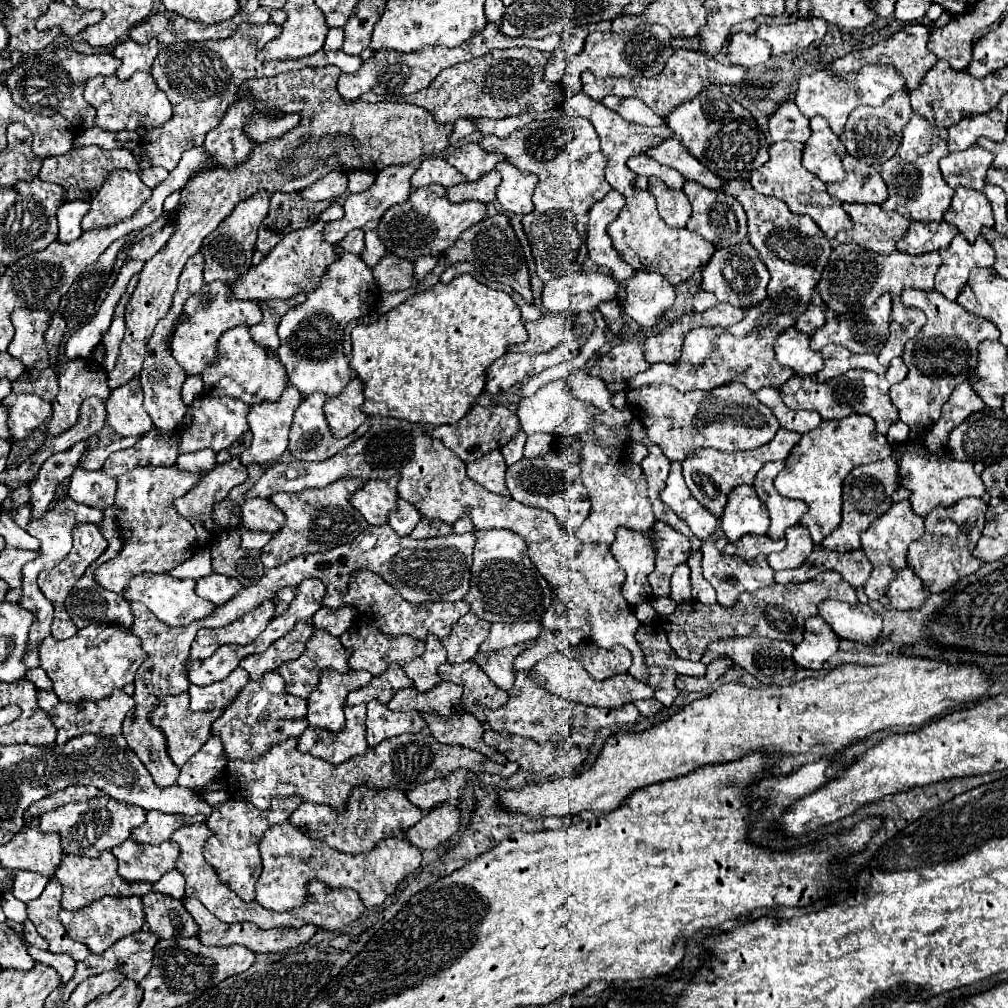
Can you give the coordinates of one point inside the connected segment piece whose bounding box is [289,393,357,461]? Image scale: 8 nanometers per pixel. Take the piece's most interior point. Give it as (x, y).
(310, 439)

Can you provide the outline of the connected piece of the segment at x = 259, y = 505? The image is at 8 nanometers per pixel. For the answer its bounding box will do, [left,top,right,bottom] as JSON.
[241,499,285,531]

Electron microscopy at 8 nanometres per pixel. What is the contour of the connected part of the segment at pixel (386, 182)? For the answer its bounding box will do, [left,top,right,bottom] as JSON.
[323,165,415,243]

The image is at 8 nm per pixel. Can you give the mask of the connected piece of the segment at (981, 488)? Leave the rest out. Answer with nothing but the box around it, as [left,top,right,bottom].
[895,445,985,517]

